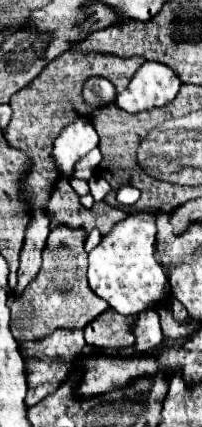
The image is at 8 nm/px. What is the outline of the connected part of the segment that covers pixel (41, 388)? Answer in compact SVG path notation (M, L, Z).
M55 330L47 340L37 340L31 344L23 344L25 350L25 362L27 362L27 396L25 396L25 406L33 406L39 400L43 400L45 396L49 396L51 392L55 392L65 378L69 376L73 362L77 360L77 356L83 352L85 348L85 336L83 330Z

